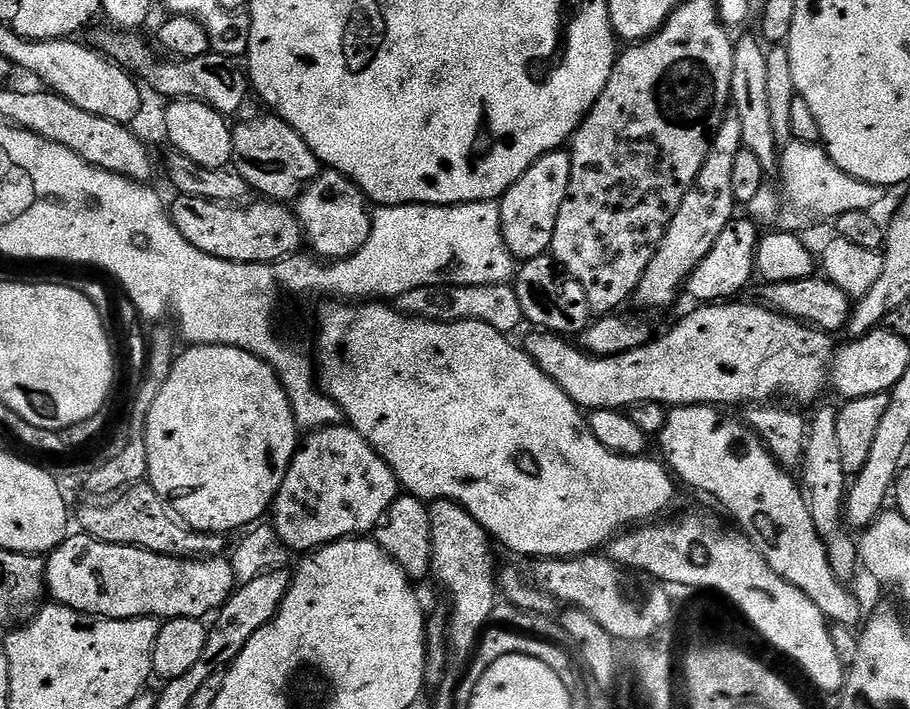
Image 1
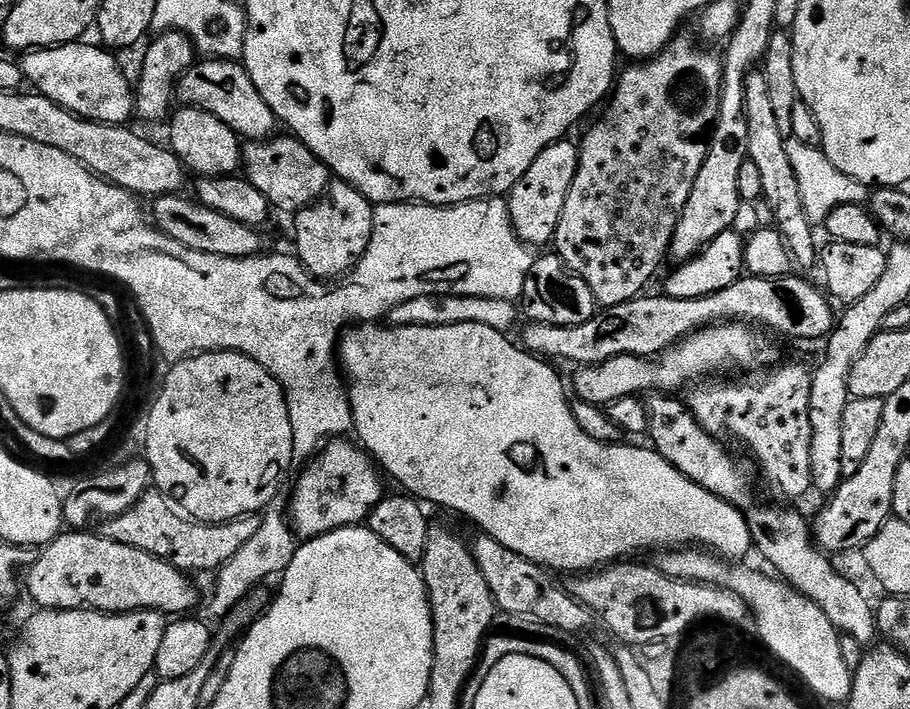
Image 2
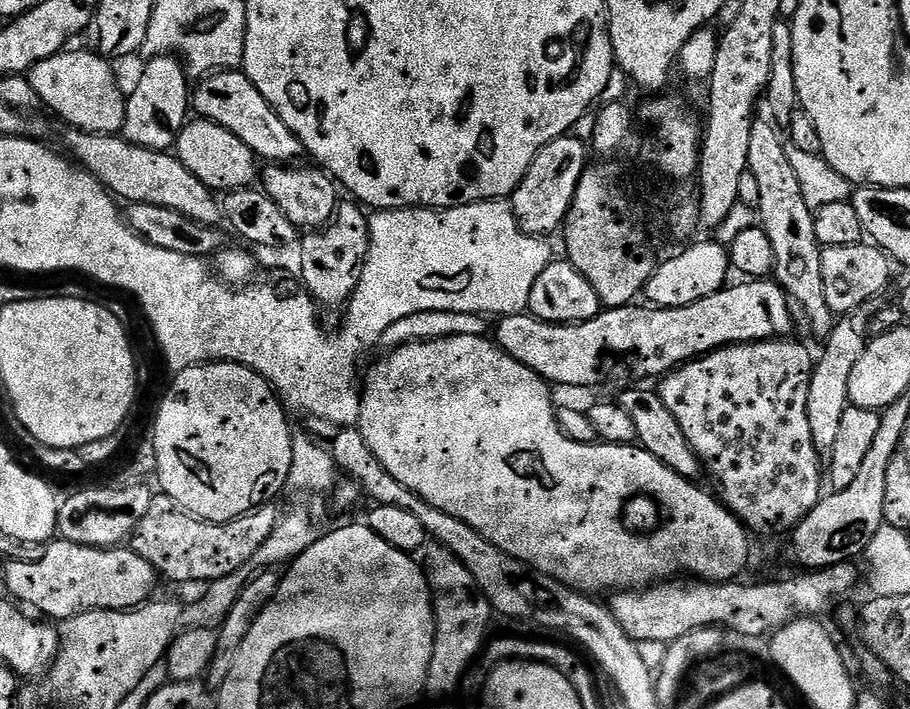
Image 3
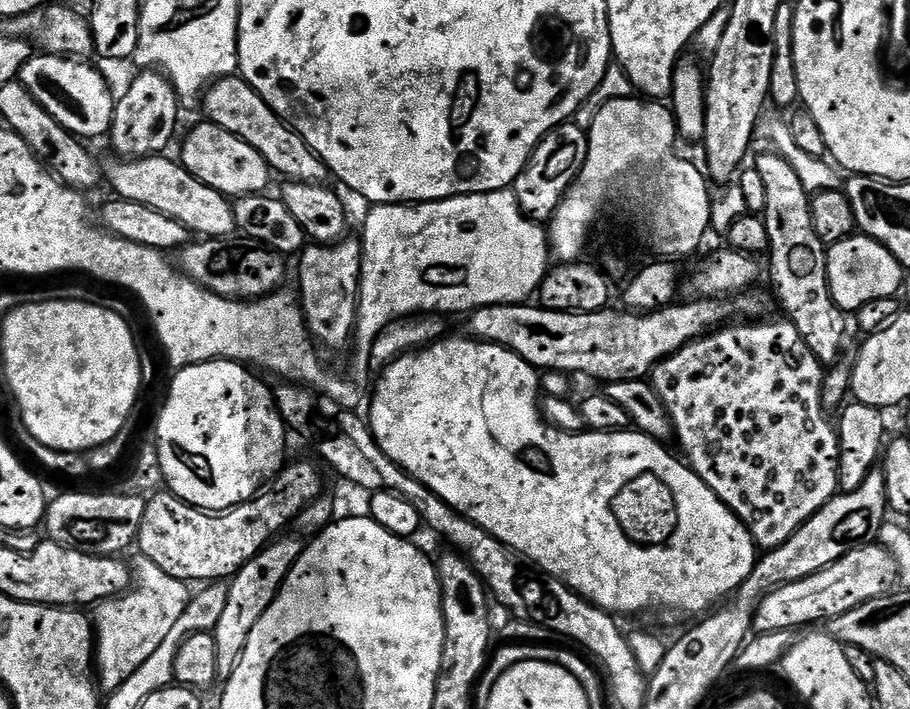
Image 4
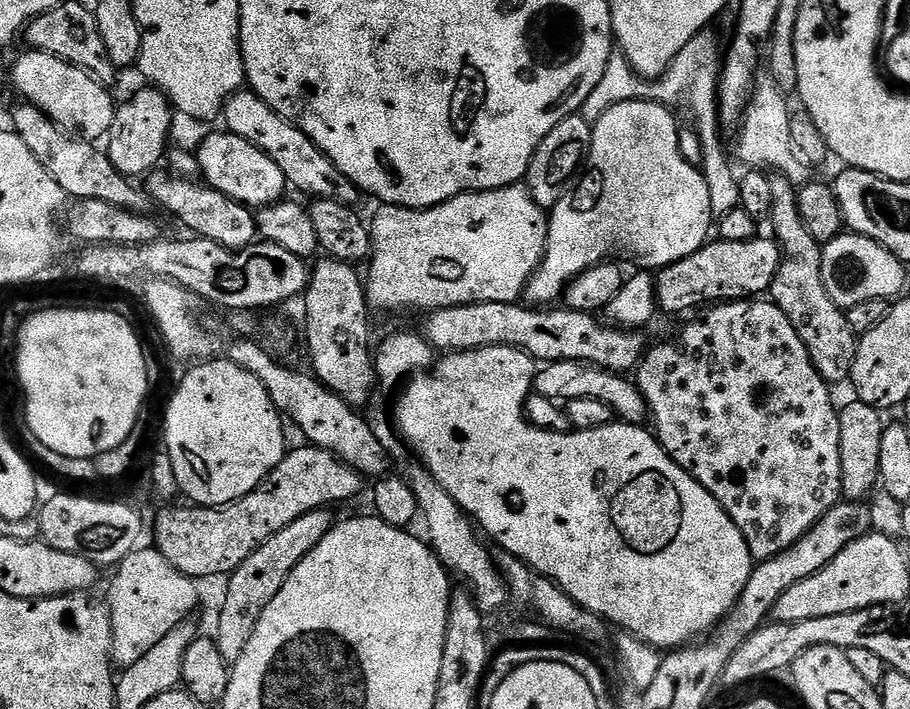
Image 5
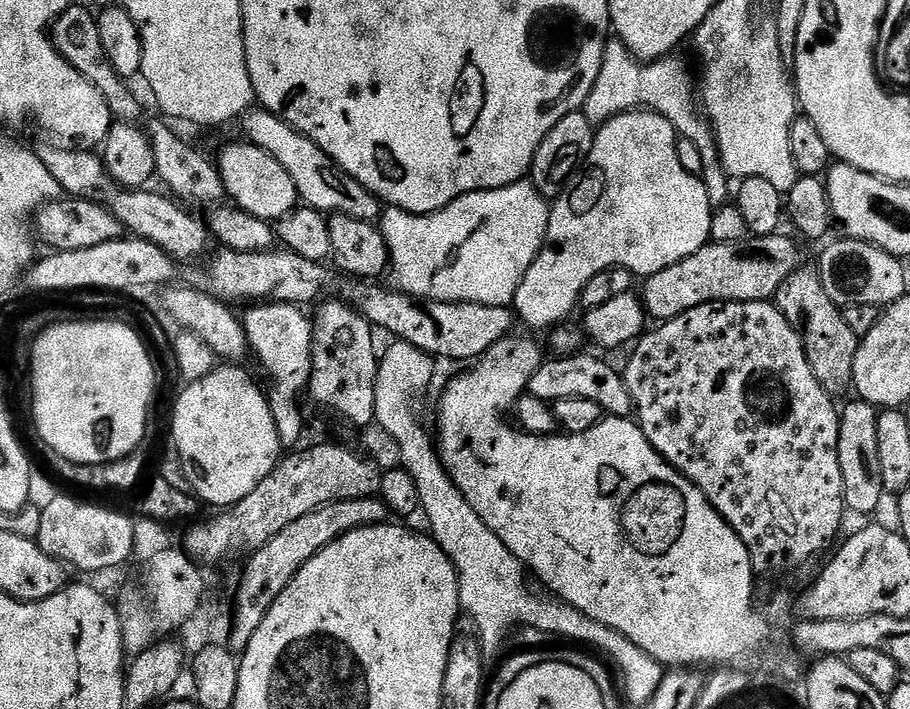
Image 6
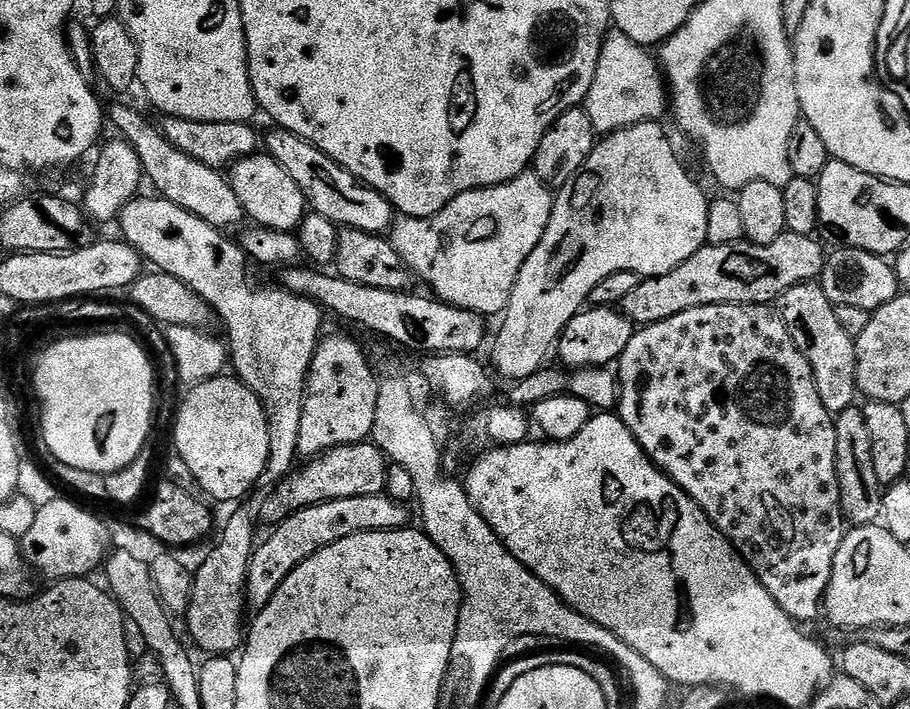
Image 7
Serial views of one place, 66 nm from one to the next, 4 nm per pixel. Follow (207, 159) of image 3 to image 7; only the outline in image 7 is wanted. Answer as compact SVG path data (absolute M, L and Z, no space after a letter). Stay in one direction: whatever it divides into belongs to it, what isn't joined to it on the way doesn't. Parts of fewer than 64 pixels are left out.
M257 154L242 158L231 165L230 179L234 194L238 194L238 202L242 202L244 215L259 227L272 228L276 232L295 233L306 215L306 205L302 190L298 190L298 182L274 162L267 154Z

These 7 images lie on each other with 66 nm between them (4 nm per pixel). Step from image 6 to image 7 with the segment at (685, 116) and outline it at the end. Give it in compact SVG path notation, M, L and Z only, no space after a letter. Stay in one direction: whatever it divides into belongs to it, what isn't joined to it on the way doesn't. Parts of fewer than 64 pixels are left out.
M615 28L605 36L594 79L582 105L597 135L605 136L630 125L658 122L667 117L670 102L663 71L657 59L647 52L643 45Z

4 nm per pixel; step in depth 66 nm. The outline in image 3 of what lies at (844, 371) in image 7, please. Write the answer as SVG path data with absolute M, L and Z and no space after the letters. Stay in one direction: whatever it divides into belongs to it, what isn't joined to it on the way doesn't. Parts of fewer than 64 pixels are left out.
M757 115L752 121L748 171L758 178L758 224L772 243L775 279L797 305L804 304L804 316L813 334L827 338L832 333L834 313L826 302L826 286L822 286L822 245L814 234L816 217L802 194L802 182L798 182L792 165L789 145L779 131L776 121L767 115Z

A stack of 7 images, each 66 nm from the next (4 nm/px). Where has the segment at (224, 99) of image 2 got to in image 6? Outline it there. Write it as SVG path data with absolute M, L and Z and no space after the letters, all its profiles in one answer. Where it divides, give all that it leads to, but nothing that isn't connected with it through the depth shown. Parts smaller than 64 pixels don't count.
M259 106L244 113L242 125L247 143L258 146L290 174L290 179L296 187L297 197L307 207L316 208L325 214L349 216L355 220L375 221L381 215L382 204L366 186L362 186L346 170L342 170L328 157L318 145L308 136L302 135L296 128L292 128L280 116L266 111Z

